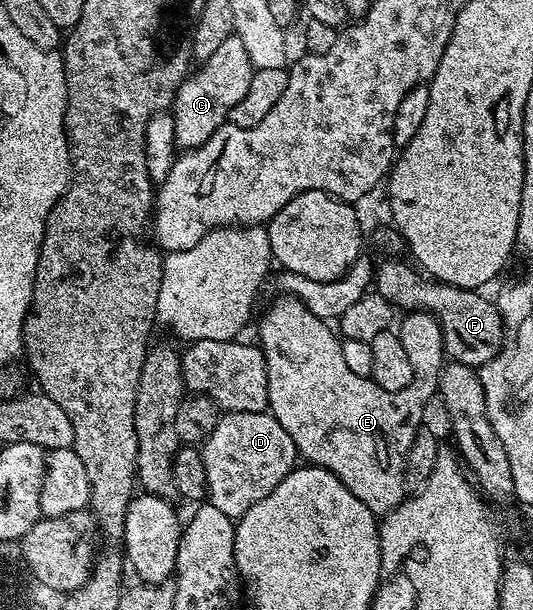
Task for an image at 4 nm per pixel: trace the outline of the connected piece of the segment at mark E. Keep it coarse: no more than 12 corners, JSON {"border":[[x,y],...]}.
{"border":[[283,296],[264,314],[268,410],[305,463],[373,515],[406,467],[446,362],[386,391],[350,372],[327,321]]}

